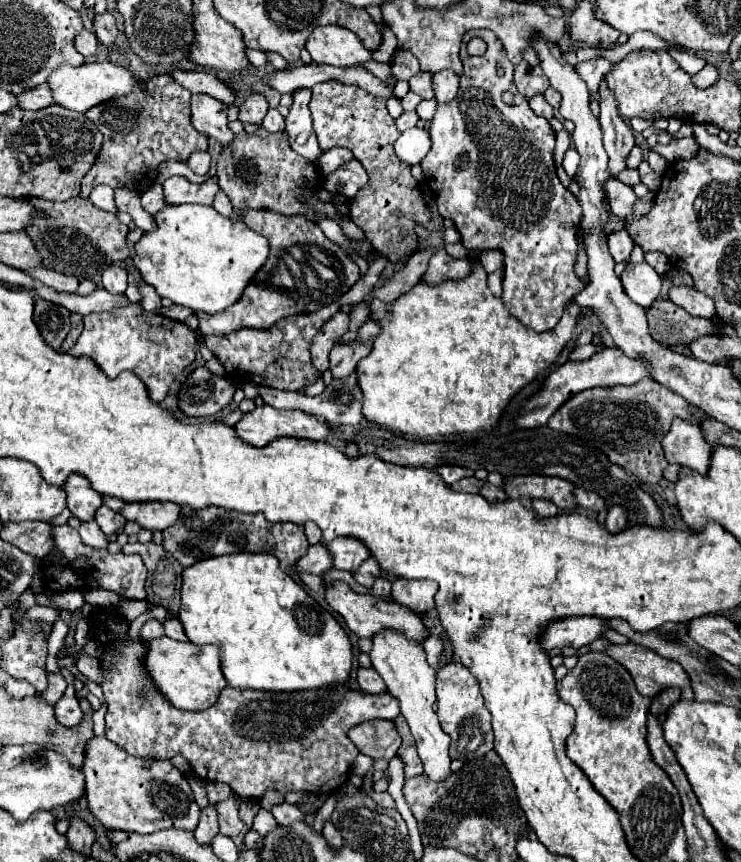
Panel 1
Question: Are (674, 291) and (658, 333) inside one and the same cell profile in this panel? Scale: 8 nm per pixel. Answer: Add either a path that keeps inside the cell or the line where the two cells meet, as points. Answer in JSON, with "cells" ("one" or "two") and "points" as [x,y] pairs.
{"cells":"two","points":[[668,299],[673,304],[675,304],[675,306],[683,308],[683,310],[691,314],[691,316],[701,317],[704,319],[713,318]]}

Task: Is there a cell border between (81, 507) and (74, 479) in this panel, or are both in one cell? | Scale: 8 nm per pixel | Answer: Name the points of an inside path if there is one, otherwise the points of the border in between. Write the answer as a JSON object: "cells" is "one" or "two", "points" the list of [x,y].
{"cells":"one","points":[[69,487]]}

